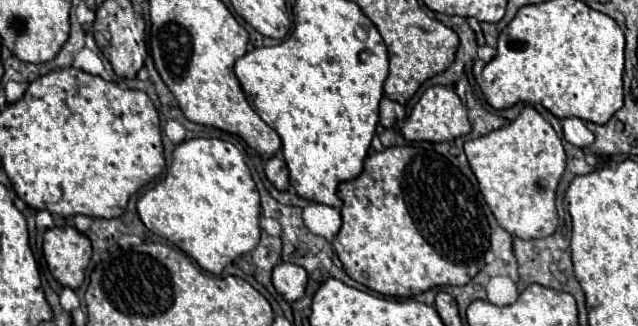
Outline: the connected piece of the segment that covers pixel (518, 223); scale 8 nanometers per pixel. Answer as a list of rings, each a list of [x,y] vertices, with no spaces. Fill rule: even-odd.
[[[526,106],[508,126],[476,140],[468,140],[464,152],[484,200],[508,234],[522,240],[554,234],[558,226],[554,204],[556,188],[566,168],[566,154],[550,122],[546,122],[532,106]]]

